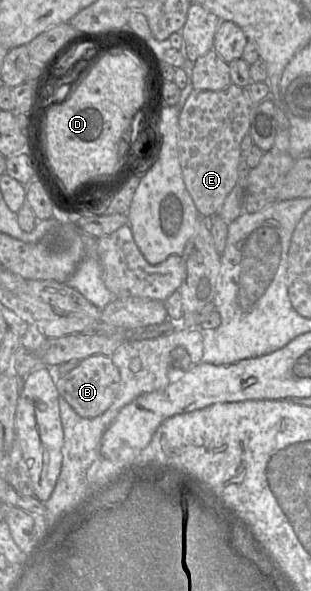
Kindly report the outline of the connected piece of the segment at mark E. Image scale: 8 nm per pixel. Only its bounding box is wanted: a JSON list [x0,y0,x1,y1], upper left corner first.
[179,84,253,252]

